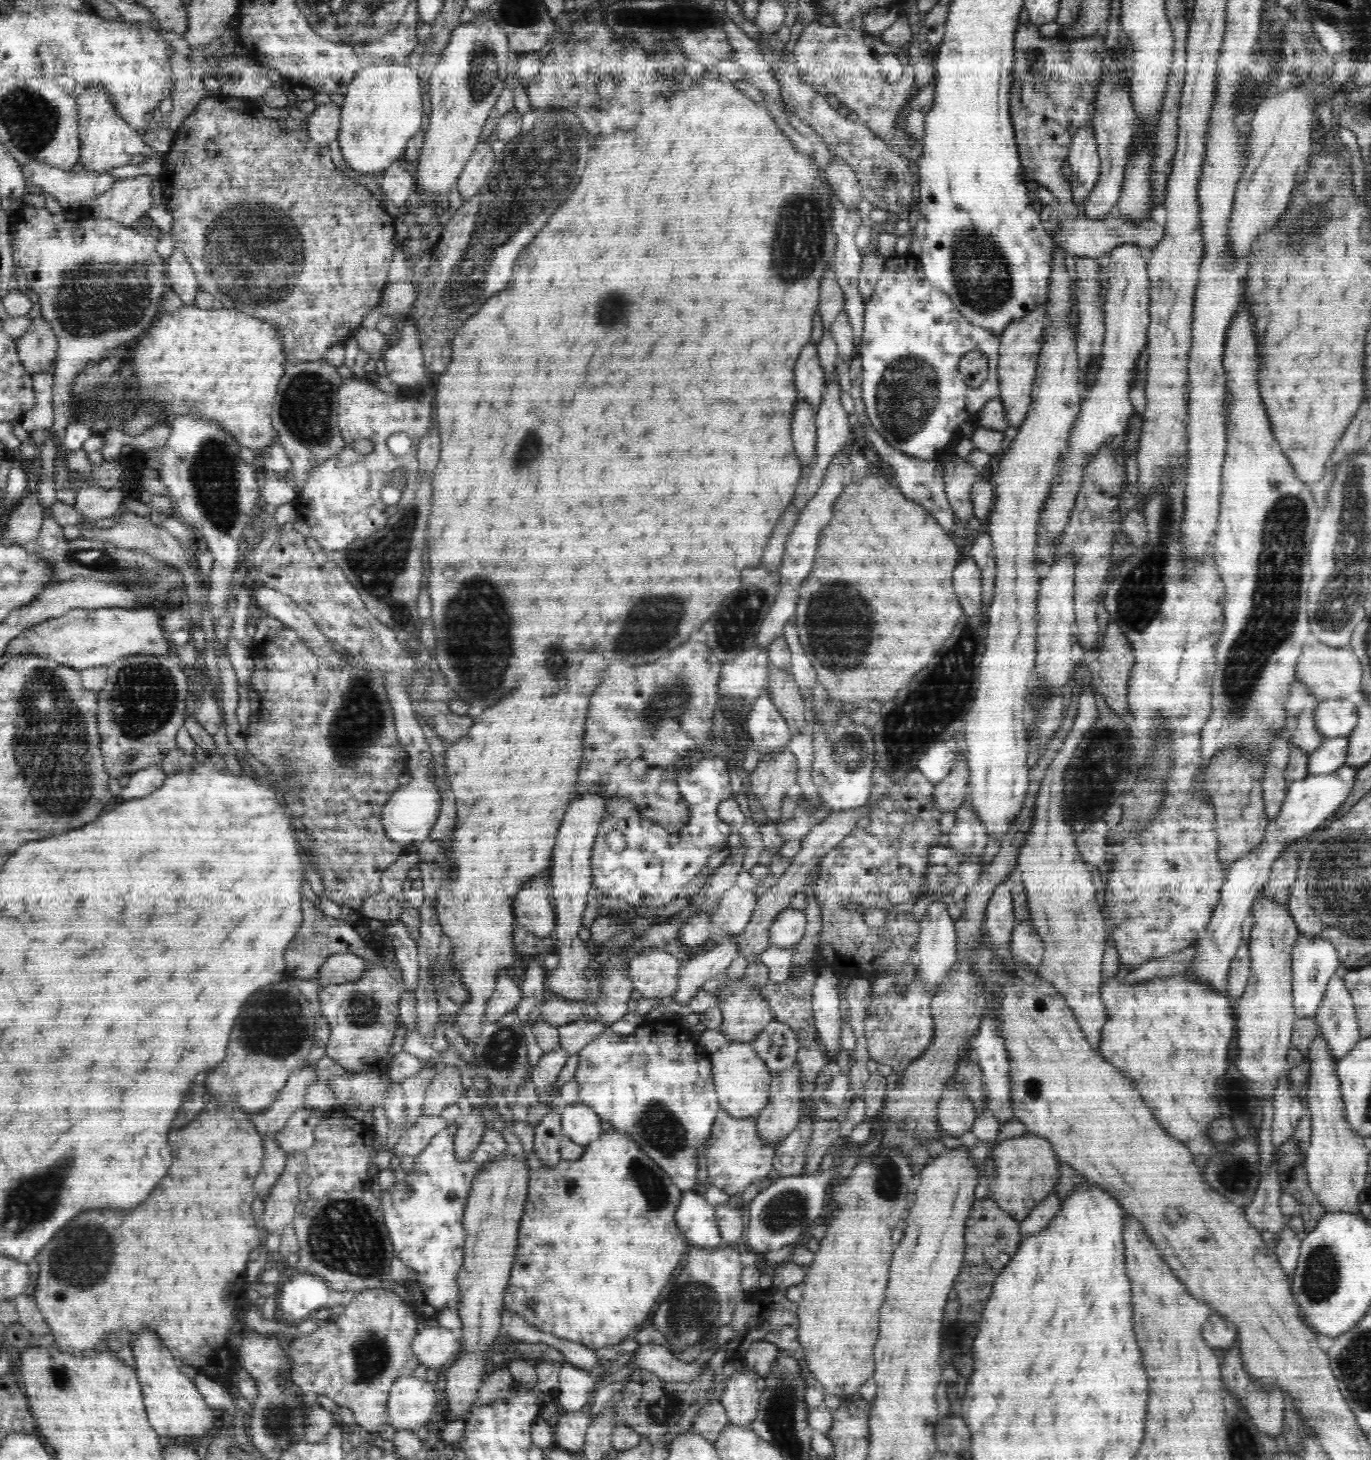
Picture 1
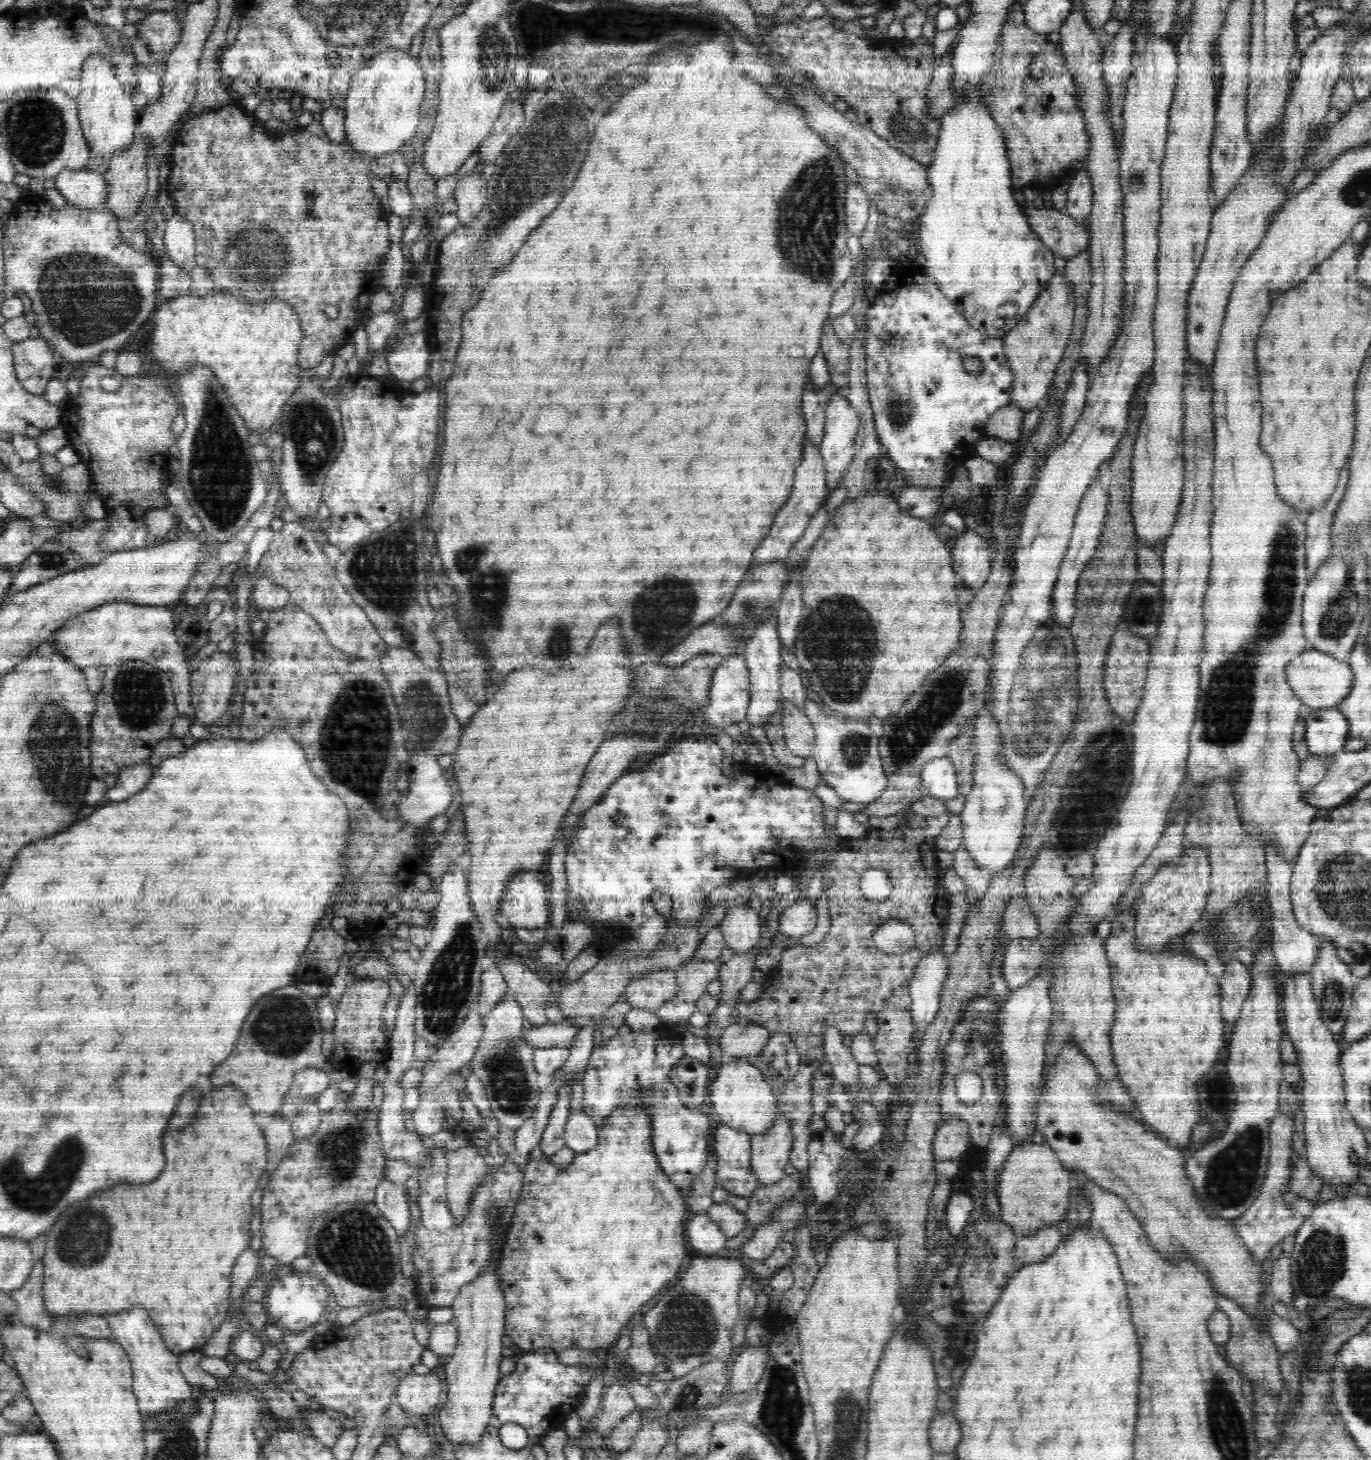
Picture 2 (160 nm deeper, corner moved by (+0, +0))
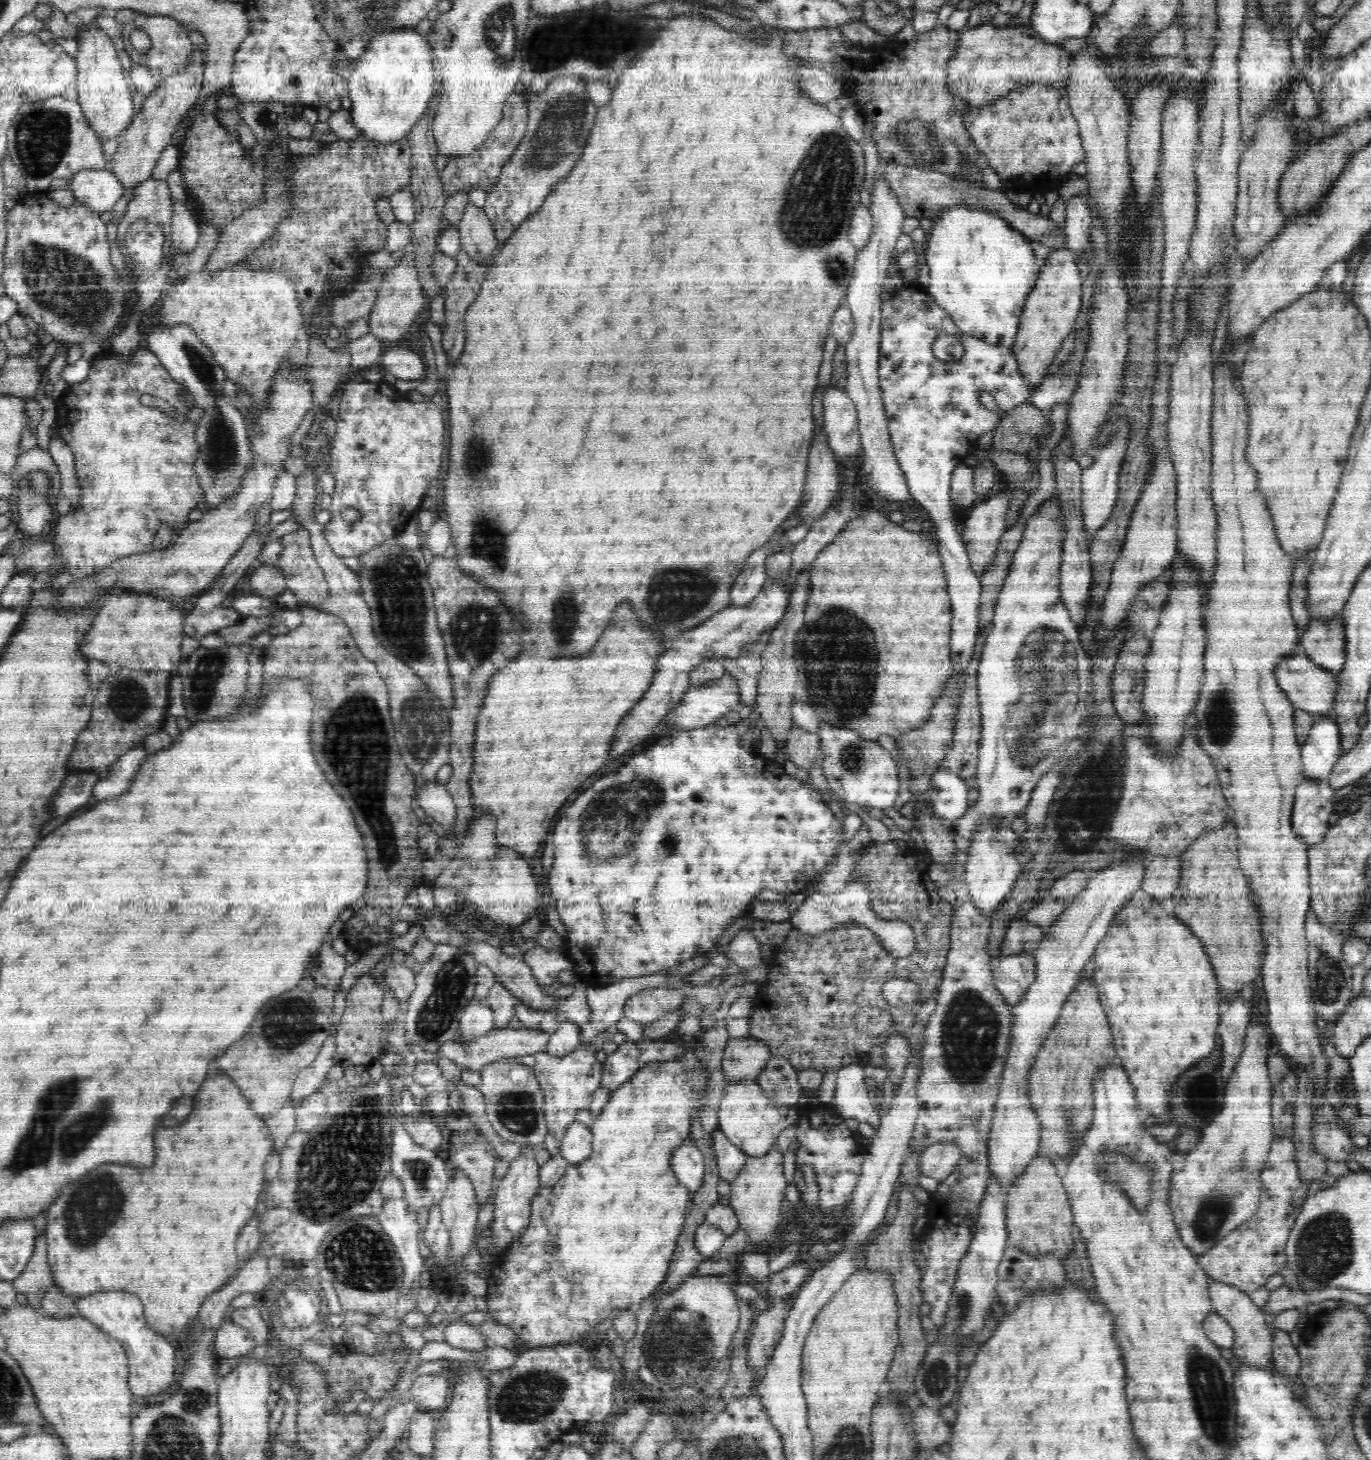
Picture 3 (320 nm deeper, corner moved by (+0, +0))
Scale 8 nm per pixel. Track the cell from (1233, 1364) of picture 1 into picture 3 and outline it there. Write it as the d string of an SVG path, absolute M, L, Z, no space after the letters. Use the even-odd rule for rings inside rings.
M1209 1279L1209 1295L1212 1312L1225 1318L1234 1331L1232 1344L1234 1363L1259 1369L1274 1370L1273 1337L1270 1326L1265 1322L1265 1314L1252 1302L1250 1295L1240 1289Z

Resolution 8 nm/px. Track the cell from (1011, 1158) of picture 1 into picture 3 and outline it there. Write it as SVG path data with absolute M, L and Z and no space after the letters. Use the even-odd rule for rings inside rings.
M1036 1155L1028 1163L1026 1170L1023 1170L1007 1188L1005 1213L1007 1216L1006 1228L1007 1246L1020 1247L1026 1253L1037 1255L1038 1253L1056 1253L1062 1261L1068 1259L1074 1248L1074 1223L1073 1209L1066 1195L1063 1178L1058 1176L1058 1170L1053 1160L1046 1159L1046 1156Z

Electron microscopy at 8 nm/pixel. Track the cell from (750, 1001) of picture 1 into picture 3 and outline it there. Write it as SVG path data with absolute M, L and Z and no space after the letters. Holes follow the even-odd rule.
M753 1035L730 1038L724 1050L721 1066L725 1082L729 1085L738 1079L757 1080L770 1056L769 1046Z

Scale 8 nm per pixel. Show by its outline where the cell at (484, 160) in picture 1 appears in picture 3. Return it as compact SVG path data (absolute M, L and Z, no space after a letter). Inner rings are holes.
M468 202L464 216L460 220L459 232L461 246L465 247L470 257L476 259L478 263L492 261L492 256L499 247L495 242L494 231L484 208Z

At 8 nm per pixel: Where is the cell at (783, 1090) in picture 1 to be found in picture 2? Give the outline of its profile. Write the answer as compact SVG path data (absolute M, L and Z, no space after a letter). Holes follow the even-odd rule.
M782 1111L775 1116L775 1122L764 1134L756 1134L751 1138L753 1156L753 1171L758 1176L759 1185L774 1185L786 1176L786 1166L789 1164L789 1153L794 1143L793 1126Z

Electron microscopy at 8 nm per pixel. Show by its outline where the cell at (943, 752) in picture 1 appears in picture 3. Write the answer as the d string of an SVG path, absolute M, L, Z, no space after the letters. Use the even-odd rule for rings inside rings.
M938 767L933 775L929 789L924 794L936 815L944 818L947 823L954 823L968 810L968 796L966 794L969 788L966 786L966 782L948 767Z

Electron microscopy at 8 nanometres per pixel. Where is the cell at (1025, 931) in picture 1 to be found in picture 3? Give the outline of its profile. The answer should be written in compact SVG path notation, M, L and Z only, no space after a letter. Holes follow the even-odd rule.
M1012 954L997 959L992 967L994 984L1013 1007L1034 982L1036 959L1032 954Z

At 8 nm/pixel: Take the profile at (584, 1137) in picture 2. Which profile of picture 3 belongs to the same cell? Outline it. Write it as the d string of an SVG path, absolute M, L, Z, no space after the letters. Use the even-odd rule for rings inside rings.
M580 1122L570 1124L560 1146L559 1156L566 1159L569 1165L585 1162L592 1152L592 1136L590 1128Z

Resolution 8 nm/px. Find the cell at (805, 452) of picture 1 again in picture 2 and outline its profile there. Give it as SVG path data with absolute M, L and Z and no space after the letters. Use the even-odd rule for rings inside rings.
M806 439L804 446L804 460L802 464L796 468L796 478L794 478L794 490L786 502L786 506L778 512L776 522L770 530L770 536L762 542L762 546L758 546L758 552L754 552L754 564L762 564L766 562L784 561L788 558L792 546L802 538L810 518L816 514L816 510L824 503L826 498L826 469L824 468L824 459L822 458L819 448L816 448Z

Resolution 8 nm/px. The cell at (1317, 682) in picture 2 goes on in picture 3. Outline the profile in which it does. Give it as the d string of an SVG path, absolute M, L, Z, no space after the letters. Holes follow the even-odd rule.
M1291 656L1277 666L1278 687L1285 691L1295 710L1304 710L1317 716L1331 714L1336 700L1339 676L1321 664L1310 660L1309 656Z

